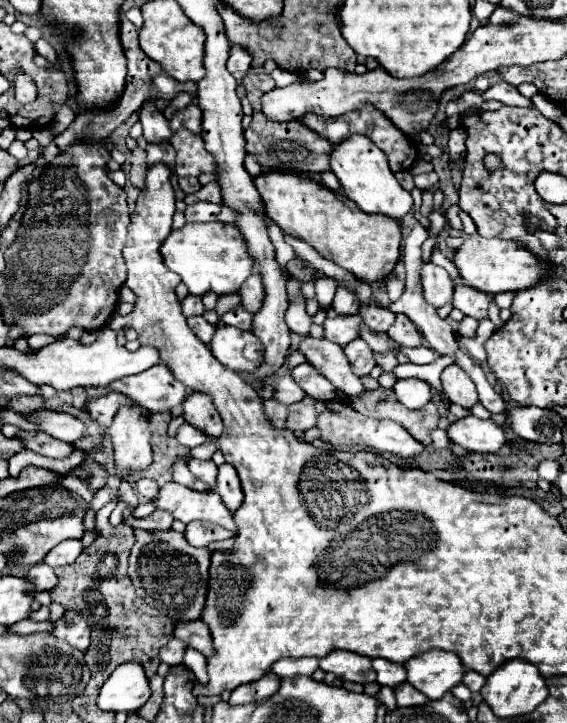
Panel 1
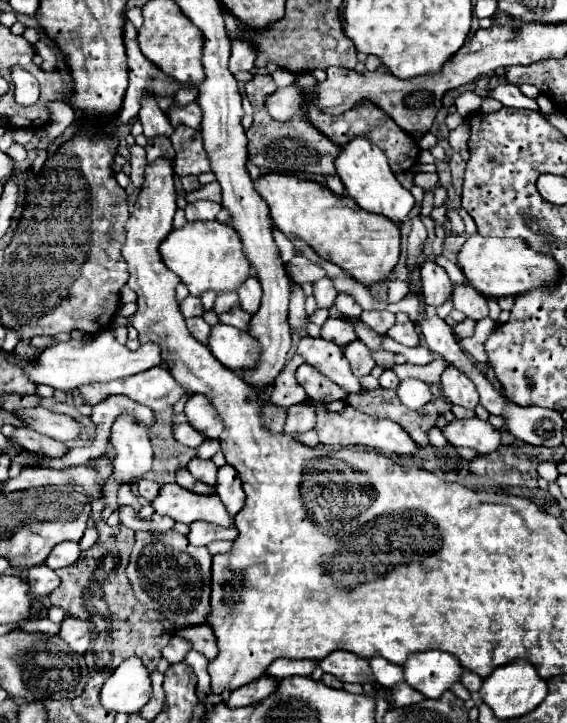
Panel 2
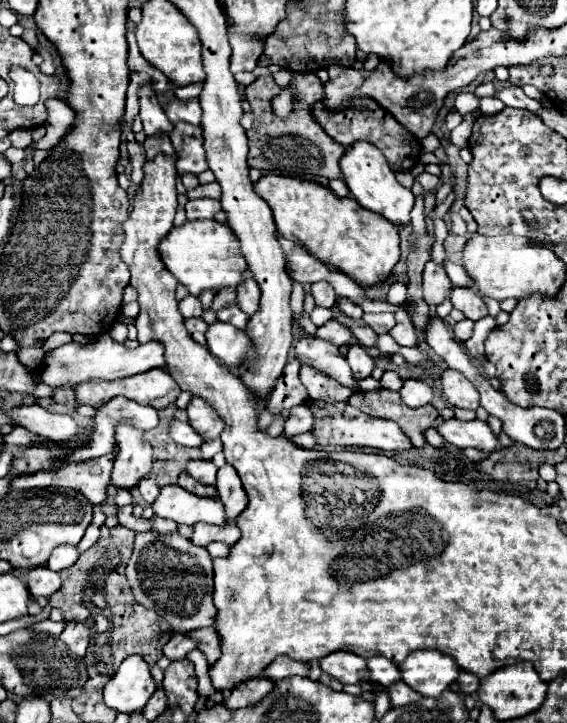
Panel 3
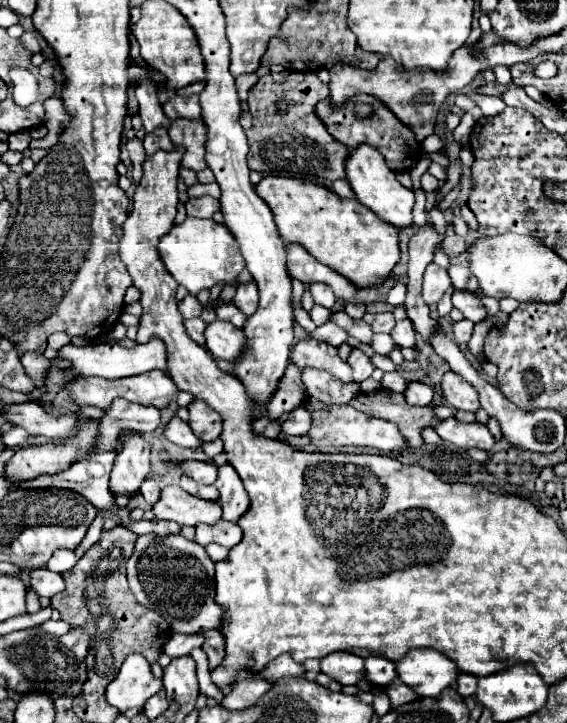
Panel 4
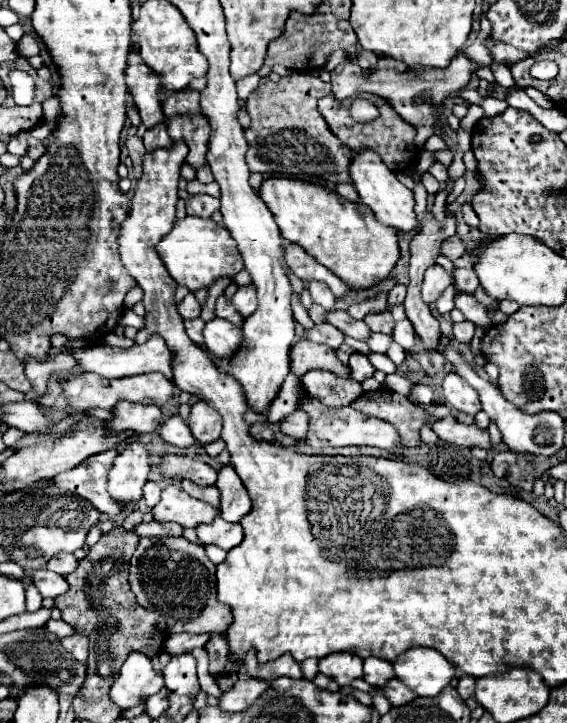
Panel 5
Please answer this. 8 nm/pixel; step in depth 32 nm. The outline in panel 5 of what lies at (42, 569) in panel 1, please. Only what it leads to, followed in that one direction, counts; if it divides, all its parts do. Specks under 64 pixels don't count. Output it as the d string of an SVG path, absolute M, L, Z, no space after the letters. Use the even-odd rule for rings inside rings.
M36 570L32 576L32 584L38 588L38 592L44 598L56 598L60 594L64 594L68 590L68 584L64 580L64 576L50 572L50 570Z

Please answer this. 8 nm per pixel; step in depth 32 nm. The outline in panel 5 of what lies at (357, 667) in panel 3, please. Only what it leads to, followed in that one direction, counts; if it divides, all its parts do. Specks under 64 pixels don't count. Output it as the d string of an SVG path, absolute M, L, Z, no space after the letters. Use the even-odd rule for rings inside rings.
M334 652L320 660L320 672L336 680L340 686L348 686L364 676L362 662L364 660L352 652Z

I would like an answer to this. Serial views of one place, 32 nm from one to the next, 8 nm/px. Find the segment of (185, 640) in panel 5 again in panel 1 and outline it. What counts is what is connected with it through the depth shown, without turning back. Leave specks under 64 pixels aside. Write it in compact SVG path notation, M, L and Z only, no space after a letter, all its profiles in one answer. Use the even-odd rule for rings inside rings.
M174 638L172 642L168 642L168 644L160 650L160 662L166 662L166 664L170 664L170 666L176 666L176 664L182 662L184 650L186 650L186 644Z

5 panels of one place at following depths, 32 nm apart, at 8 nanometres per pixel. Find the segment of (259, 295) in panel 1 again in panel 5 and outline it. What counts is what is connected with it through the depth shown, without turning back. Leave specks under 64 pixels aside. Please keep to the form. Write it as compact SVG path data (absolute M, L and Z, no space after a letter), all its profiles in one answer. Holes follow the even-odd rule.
M252 284L240 286L238 292L236 292L234 298L232 298L232 304L234 304L234 308L236 308L242 316L250 316L250 314L256 310L256 304L258 304L254 286L252 286Z

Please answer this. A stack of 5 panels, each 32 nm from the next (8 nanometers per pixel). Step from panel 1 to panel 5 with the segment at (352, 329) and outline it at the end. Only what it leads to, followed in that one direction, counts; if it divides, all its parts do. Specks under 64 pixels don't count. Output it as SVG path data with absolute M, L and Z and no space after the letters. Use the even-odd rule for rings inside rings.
M324 322L324 324L318 324L312 330L308 330L306 338L312 342L318 342L318 344L326 344L336 350L344 342L344 332L338 332L336 326Z

